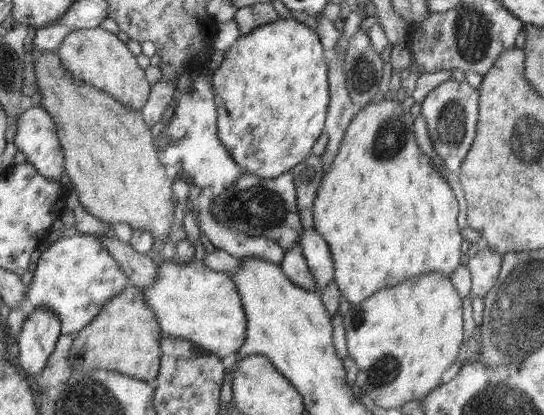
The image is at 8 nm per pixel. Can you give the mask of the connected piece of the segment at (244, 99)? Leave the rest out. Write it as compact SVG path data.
M279 18L277 21L268 24L261 24L247 35L240 35L238 40L225 52L222 63L214 70L211 76L211 88L213 89L217 108L217 135L219 136L220 142L227 148L232 160L235 160L236 164L239 164L239 167L242 168L244 172L259 176L263 179L276 178L277 176L287 173L291 168L294 168L294 166L308 158L314 143L323 133L325 118L329 107L329 82L327 77L327 64L324 60L324 53L317 32L313 31L312 27L309 27L306 23L285 18Z

